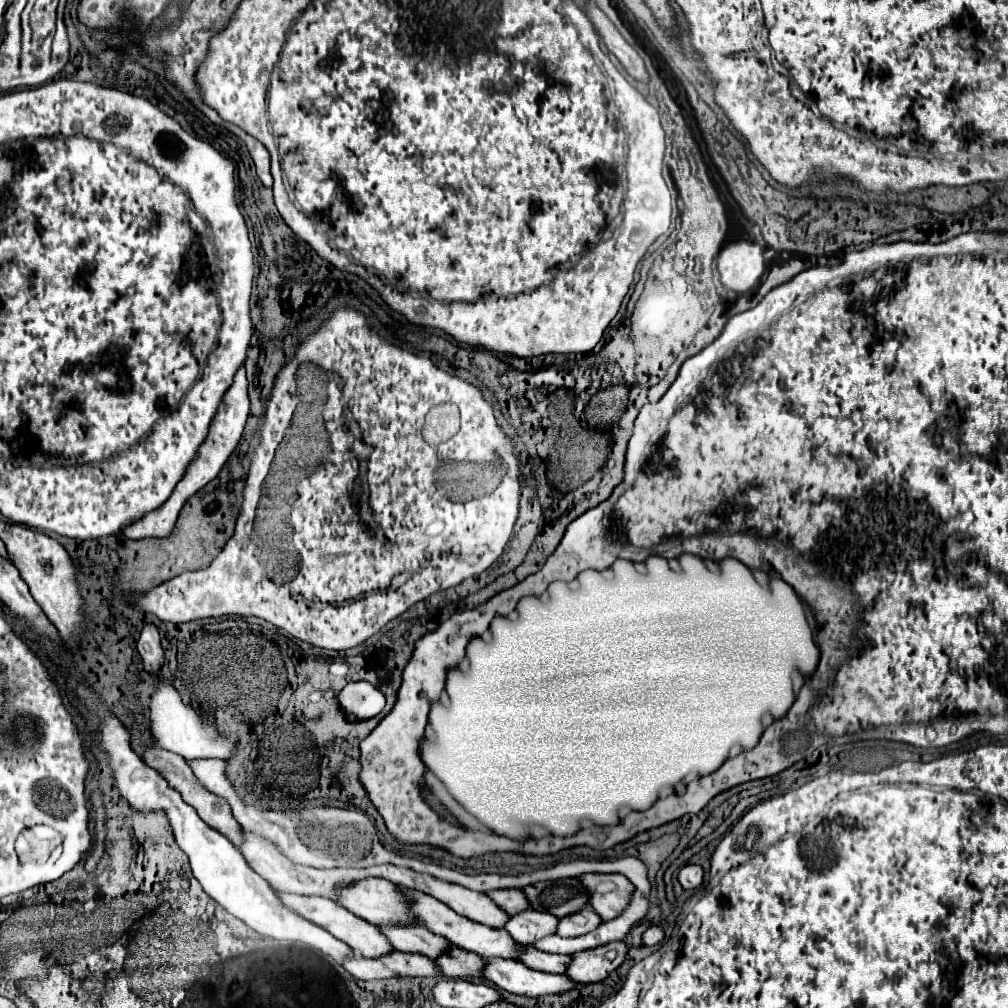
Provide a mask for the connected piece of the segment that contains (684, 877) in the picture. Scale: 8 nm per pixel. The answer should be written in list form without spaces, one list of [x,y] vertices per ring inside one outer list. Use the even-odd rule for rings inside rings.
[[[687,864],[687,866],[681,868],[681,872],[679,872],[679,882],[681,882],[681,886],[683,886],[685,890],[701,886],[701,882],[703,882],[703,868],[697,866],[697,864]]]

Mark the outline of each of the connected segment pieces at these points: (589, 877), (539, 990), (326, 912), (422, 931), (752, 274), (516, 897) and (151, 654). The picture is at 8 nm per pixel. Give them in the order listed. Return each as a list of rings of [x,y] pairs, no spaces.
[[[581,874],[577,876],[577,880],[585,884],[585,890],[589,892],[589,904],[593,910],[599,912],[601,920],[615,918],[627,906],[633,892],[633,884],[623,874]]]
[[[483,958],[485,968],[483,980],[493,982],[497,988],[523,994],[529,998],[539,998],[545,994],[559,994],[575,988],[577,984],[561,974],[547,974],[527,968],[525,964],[519,964],[517,960],[505,960],[505,958]]]
[[[275,890],[275,892],[277,892],[277,898],[281,902],[285,902],[285,908],[297,912],[299,916],[305,916],[305,920],[311,920],[313,924],[319,924],[321,928],[325,928],[335,938],[339,938],[345,944],[349,944],[349,948],[353,948],[355,954],[361,954],[365,958],[375,958],[375,956],[389,954],[393,950],[391,944],[387,942],[387,938],[373,924],[357,918],[349,910],[337,906],[333,900],[323,900],[323,896],[295,896],[291,892],[281,892],[281,890]]]
[[[381,924],[377,926],[385,936],[389,936],[389,942],[393,944],[395,950],[405,950],[405,952],[419,952],[427,958],[437,958],[441,952],[445,952],[451,942],[445,940],[443,936],[431,934],[423,926],[411,926],[411,924]]]
[[[735,240],[721,248],[717,256],[717,268],[721,274],[721,282],[735,292],[745,292],[753,288],[763,272],[763,246],[751,244],[747,240]]]
[[[503,888],[503,890],[495,890],[495,892],[487,892],[487,896],[493,902],[497,902],[497,906],[501,910],[505,910],[507,914],[517,914],[517,912],[523,912],[523,910],[529,908],[529,902],[523,896],[523,892],[517,892],[517,890],[511,890],[511,888],[509,890]]]
[[[145,624],[141,630],[141,638],[137,642],[137,650],[143,658],[145,670],[149,674],[155,674],[161,670],[163,664],[163,648],[159,644],[159,632],[153,624]]]

